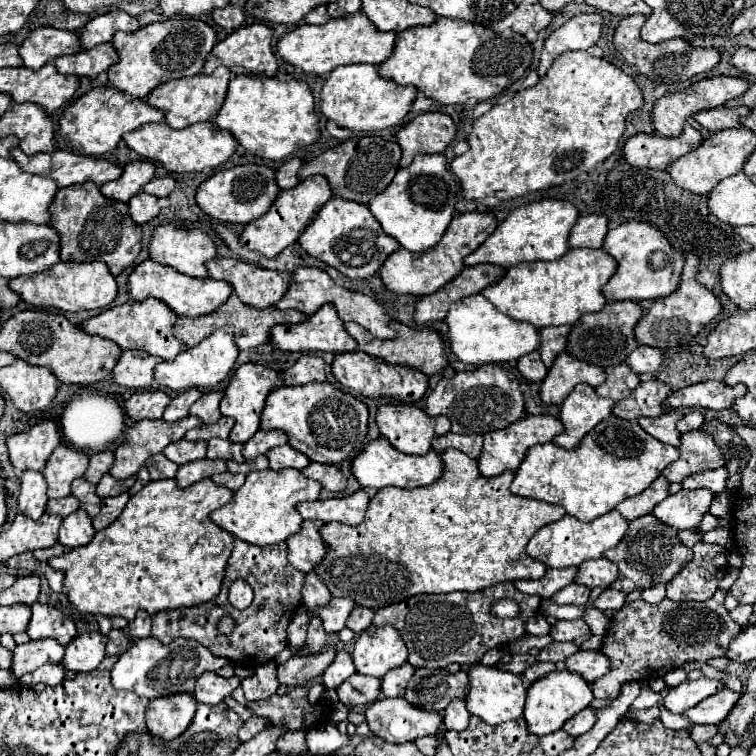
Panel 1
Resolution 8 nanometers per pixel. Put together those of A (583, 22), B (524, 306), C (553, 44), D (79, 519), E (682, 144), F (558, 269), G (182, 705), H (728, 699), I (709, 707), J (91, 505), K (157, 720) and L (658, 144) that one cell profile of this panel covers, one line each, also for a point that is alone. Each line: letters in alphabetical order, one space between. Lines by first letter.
A C
B F
D
E L
G K
H I
J

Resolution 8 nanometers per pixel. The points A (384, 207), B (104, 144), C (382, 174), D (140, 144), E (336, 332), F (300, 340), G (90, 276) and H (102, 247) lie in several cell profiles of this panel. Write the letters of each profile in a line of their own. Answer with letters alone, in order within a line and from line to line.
A
B
C
D
E F
G
H

